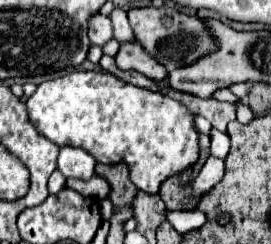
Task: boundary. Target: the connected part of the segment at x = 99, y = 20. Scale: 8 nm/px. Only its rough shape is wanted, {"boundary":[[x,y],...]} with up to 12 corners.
{"boundary":[[93,16],[89,40],[103,46],[113,38],[113,26],[107,16]]}

